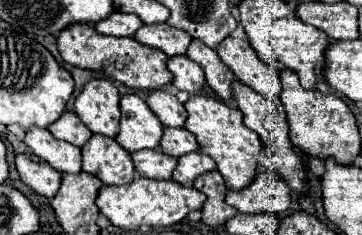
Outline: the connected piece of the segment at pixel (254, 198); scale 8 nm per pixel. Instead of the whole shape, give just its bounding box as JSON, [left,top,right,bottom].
[225,171,291,213]

